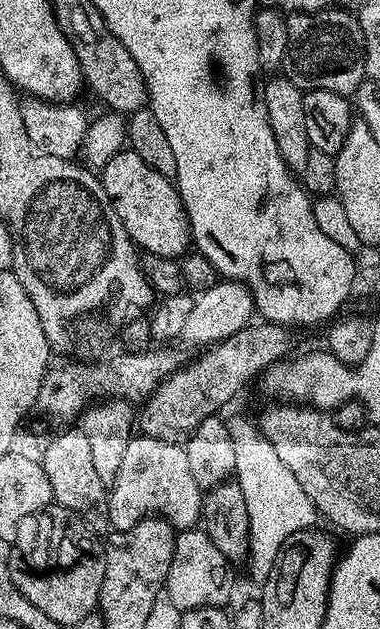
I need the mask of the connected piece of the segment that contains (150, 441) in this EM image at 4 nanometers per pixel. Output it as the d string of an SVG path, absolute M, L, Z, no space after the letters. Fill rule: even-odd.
M134 436L129 439L127 452L123 452L123 461L119 463L119 472L108 487L109 525L114 531L135 528L142 518L156 516L165 519L178 531L188 530L198 525L201 516L203 487L191 476L191 467L187 461L184 445L158 438Z

